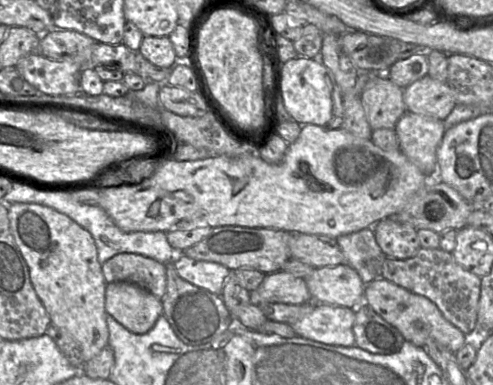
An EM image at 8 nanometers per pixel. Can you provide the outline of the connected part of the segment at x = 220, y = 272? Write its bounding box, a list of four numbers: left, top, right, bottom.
[174,253,231,295]

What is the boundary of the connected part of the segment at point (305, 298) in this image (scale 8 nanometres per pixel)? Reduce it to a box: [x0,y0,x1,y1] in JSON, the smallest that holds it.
[250,271,311,305]

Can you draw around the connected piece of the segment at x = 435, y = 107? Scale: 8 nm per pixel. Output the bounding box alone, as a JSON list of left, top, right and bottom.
[403,75,456,121]

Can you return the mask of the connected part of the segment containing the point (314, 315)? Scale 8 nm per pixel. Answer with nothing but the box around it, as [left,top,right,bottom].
[291,303,355,345]

